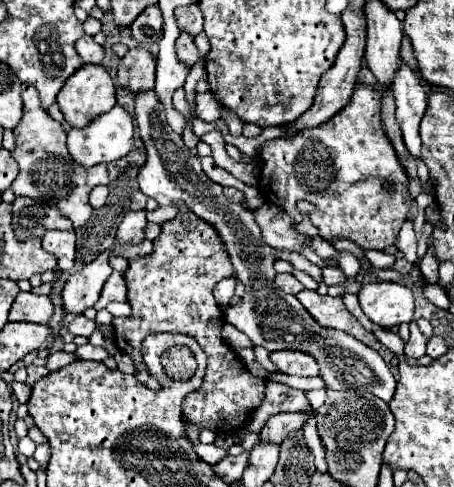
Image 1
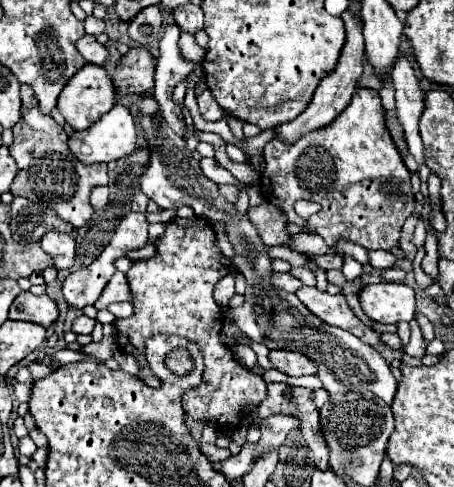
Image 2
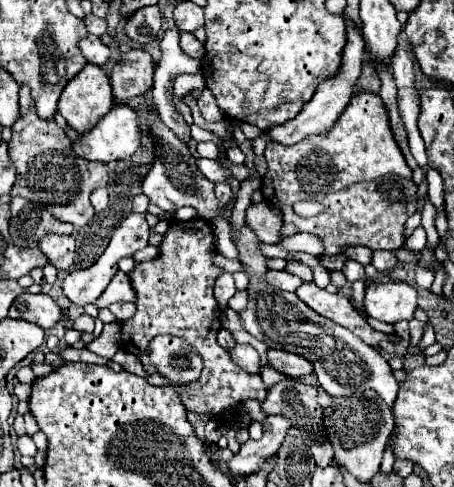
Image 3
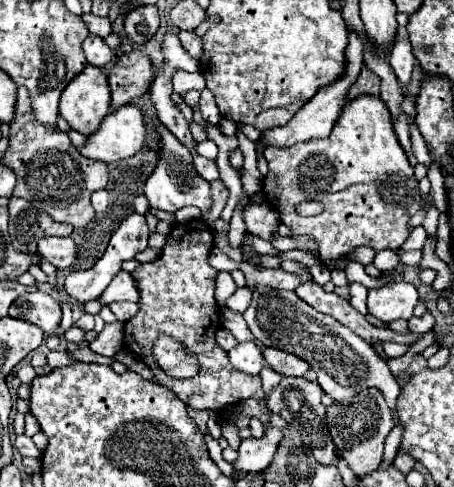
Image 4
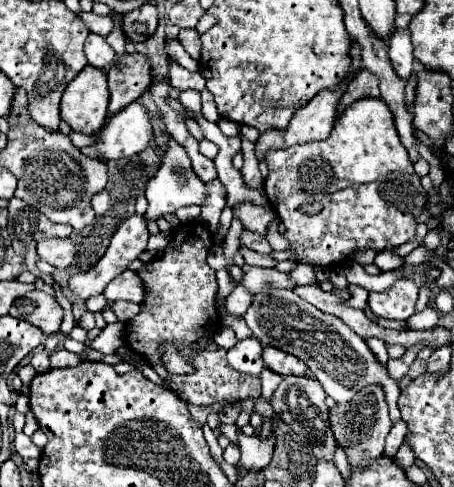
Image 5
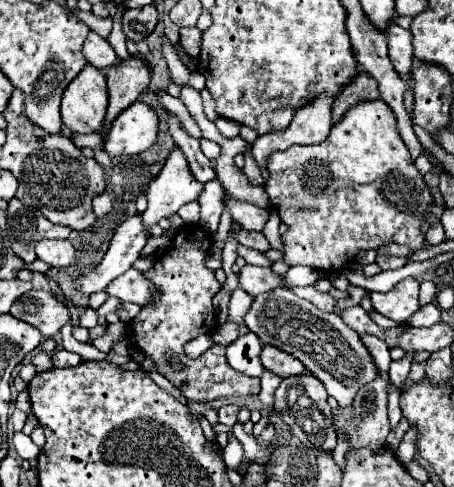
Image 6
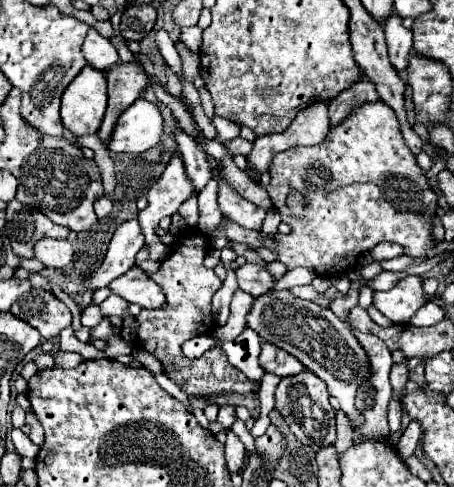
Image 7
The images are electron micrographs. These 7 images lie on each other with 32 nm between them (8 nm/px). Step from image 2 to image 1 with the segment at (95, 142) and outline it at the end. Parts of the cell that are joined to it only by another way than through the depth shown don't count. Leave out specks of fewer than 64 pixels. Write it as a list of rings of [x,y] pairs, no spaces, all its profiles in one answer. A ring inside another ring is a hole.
[[[116,104],[106,114],[100,114],[92,124],[88,124],[88,128],[82,128],[82,130],[74,128],[68,134],[68,152],[70,152],[70,156],[86,168],[94,166],[94,164],[102,164],[102,162],[108,164],[112,160],[124,158],[132,148],[134,148],[134,120],[120,104]]]

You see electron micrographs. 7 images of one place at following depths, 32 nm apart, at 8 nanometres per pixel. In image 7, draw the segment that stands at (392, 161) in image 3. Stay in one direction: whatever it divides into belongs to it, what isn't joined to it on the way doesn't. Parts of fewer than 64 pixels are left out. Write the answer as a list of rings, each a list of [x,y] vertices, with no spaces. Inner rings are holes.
[[[372,102],[360,106],[360,110],[352,112],[336,130],[328,134],[328,138],[316,146],[308,148],[290,148],[272,160],[270,168],[270,186],[266,188],[276,210],[282,216],[292,232],[288,236],[268,238],[264,236],[264,246],[270,248],[286,266],[286,270],[308,268],[318,276],[342,274],[358,268],[360,256],[370,252],[378,242],[396,242],[404,246],[406,256],[424,256],[428,250],[436,248],[434,238],[434,216],[438,210],[438,194],[428,184],[424,170],[416,164],[416,156],[412,156],[406,146],[396,114],[384,102]],[[288,190],[300,190],[308,200],[310,208],[304,218],[294,218],[286,210]]]

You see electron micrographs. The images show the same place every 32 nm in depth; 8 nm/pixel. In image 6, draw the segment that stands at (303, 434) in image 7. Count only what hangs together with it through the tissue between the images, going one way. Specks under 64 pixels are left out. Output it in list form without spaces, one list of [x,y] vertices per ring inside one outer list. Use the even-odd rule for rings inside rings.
[[[310,372],[298,374],[298,376],[288,376],[280,382],[276,388],[276,400],[274,400],[274,410],[280,412],[282,420],[292,428],[292,434],[300,438],[302,444],[308,444],[316,452],[322,450],[334,450],[336,446],[336,430],[334,430],[334,414],[328,404],[328,394],[324,384],[312,376]]]

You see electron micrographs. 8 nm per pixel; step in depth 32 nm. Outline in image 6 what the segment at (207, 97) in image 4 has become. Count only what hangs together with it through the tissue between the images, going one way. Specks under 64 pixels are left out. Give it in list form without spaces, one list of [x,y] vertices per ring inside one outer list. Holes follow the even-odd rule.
[[[205,88],[201,92],[202,102],[204,102],[204,114],[208,116],[208,120],[214,120],[218,114],[214,110],[214,100],[210,96],[210,92]]]

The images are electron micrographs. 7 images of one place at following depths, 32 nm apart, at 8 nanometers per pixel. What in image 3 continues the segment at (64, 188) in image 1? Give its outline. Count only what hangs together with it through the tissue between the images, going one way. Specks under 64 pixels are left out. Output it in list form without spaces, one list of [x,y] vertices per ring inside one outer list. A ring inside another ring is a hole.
[[[20,86],[20,112],[12,126],[12,140],[8,156],[16,168],[16,184],[12,196],[22,196],[32,204],[46,208],[56,220],[70,222],[74,226],[86,226],[94,216],[90,194],[96,188],[106,186],[108,168],[100,162],[84,160],[72,150],[72,142],[56,122],[46,122],[36,116],[32,108],[32,96],[28,86]]]

